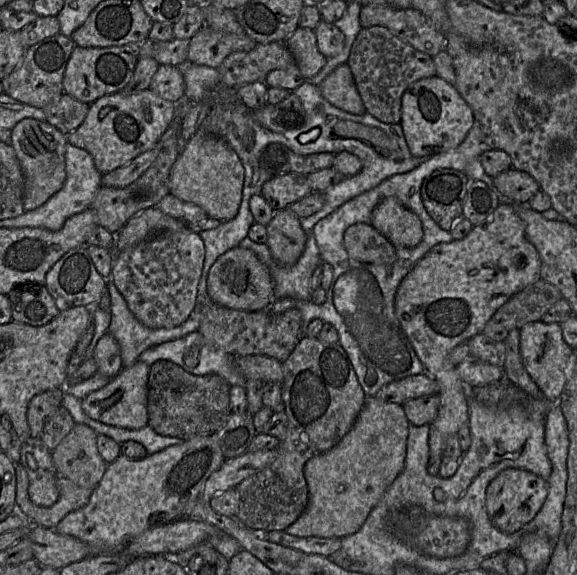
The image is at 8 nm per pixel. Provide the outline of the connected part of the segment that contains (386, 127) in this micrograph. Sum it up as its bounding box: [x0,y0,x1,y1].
[300,98,428,233]

